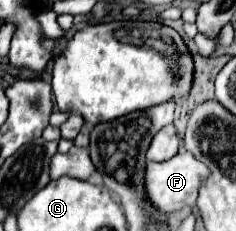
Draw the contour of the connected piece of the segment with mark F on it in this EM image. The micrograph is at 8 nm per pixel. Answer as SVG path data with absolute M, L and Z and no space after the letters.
M181 148L173 158L165 162L147 162L147 174L145 174L145 188L149 200L161 210L161 212L177 212L185 206L195 206L199 196L199 186L211 176L211 170L203 166L191 152Z

